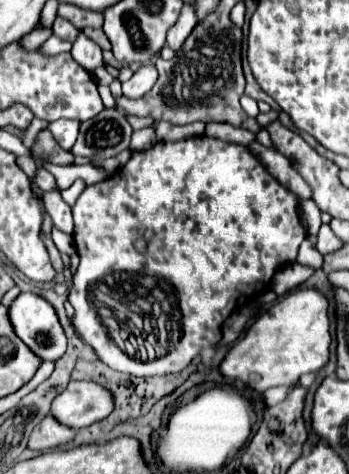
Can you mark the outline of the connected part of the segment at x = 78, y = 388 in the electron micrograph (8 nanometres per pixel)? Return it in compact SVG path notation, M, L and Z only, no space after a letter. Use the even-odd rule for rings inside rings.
M70 382L50 404L50 416L72 430L90 426L112 412L112 394L96 382Z

